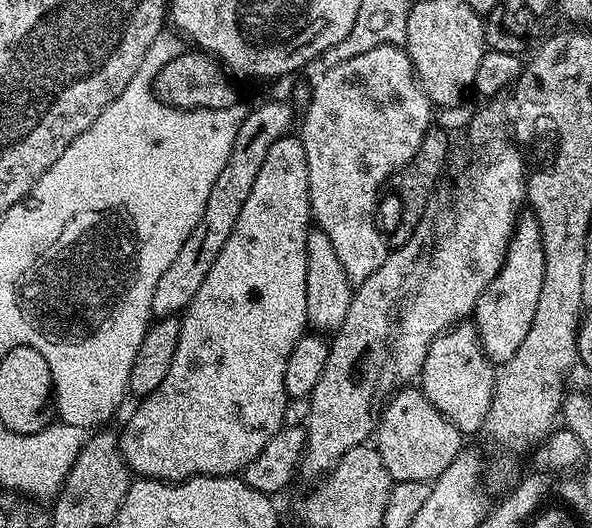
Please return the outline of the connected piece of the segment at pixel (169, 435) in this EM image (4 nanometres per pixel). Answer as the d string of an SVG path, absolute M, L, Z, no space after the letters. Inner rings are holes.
M290 134L279 138L271 150L267 150L267 158L263 158L263 166L259 166L259 174L255 174L255 186L251 186L251 194L247 194L247 202L243 202L243 210L239 210L239 218L235 218L235 230L231 230L231 238L223 242L223 250L219 250L219 258L207 270L207 278L195 290L195 298L180 317L179 346L175 346L175 358L171 358L171 370L167 370L167 378L163 378L163 386L150 396L144 397L141 404L129 416L125 429L119 432L121 457L125 460L130 473L147 480L164 480L180 482L193 476L232 476L240 473L252 460L271 442L271 438L279 429L285 427L285 411L290 397L283 386L283 373L287 371L287 358L291 358L291 350L295 350L295 342L306 335L309 319L307 318L307 238L311 231L311 202L309 201L309 175L307 174L307 154L303 150L300 135Z

